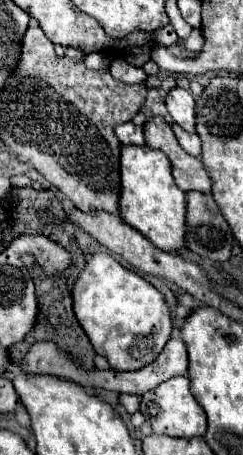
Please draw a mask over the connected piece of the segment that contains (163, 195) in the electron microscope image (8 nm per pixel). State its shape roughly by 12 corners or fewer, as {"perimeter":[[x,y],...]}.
{"perimeter":[[121,147],[123,221],[185,249],[185,195],[165,153]]}

